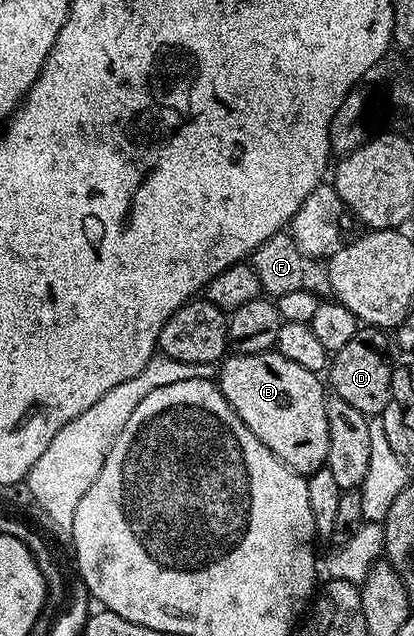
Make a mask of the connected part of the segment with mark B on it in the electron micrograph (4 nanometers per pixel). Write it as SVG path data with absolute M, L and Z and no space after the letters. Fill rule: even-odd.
M281 352L225 355L218 368L218 383L226 402L258 438L286 466L305 478L328 463L330 430L326 422L326 388L317 373L290 362Z

